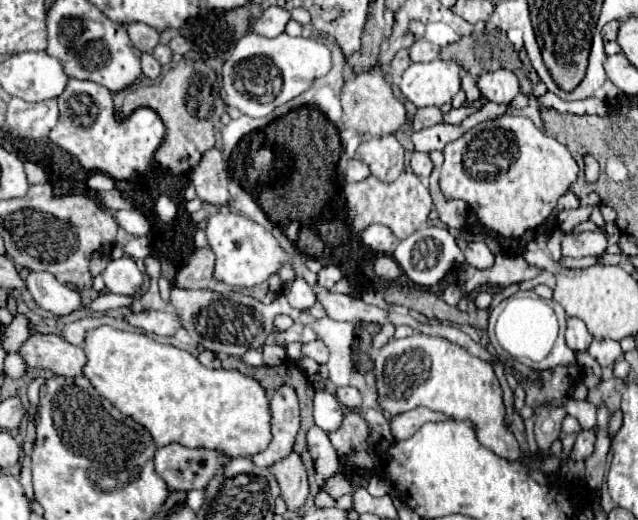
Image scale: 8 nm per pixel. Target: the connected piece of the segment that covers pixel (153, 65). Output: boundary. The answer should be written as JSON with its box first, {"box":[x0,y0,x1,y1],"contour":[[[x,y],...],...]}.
{"box":[142,54,160,80],"contour":[[[142,54],[142,74],[150,80],[156,80],[160,76],[160,62],[152,54]]]}

